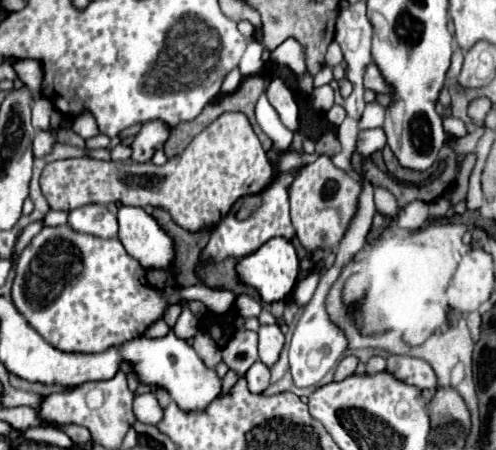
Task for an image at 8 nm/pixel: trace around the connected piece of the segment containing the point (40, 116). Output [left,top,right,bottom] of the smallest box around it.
[33,98,53,130]

